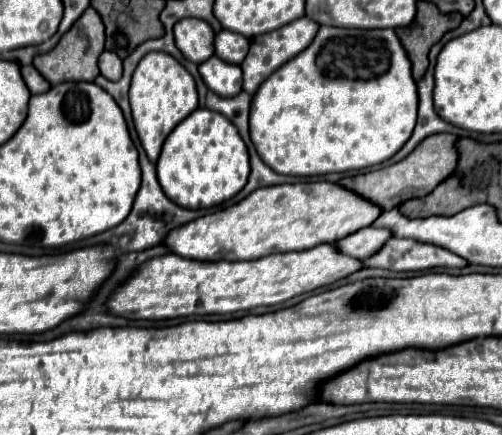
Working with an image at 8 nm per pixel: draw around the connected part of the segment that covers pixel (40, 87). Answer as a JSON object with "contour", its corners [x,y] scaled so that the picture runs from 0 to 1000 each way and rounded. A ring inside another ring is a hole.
{"contour":[[[54,149],[54,154],[42,154],[42,172],[46,172],[46,182],[50,182],[50,191],[54,191],[54,200],[58,200],[58,209],[66,214],[66,218],[74,218],[74,214],[90,214],[90,209],[98,209],[98,186],[66,154],[66,149]]]}

